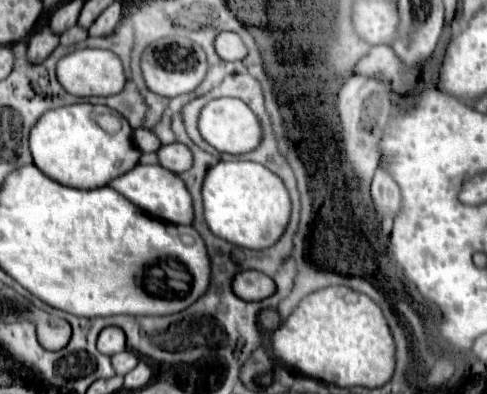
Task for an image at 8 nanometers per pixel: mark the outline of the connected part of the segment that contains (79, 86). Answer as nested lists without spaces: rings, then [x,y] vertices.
[[[82,48],[66,54],[56,64],[56,76],[58,82],[66,88],[66,92],[74,96],[110,96],[118,94],[126,82],[124,70],[120,64],[120,58],[114,52],[108,50],[96,50],[96,48]]]

